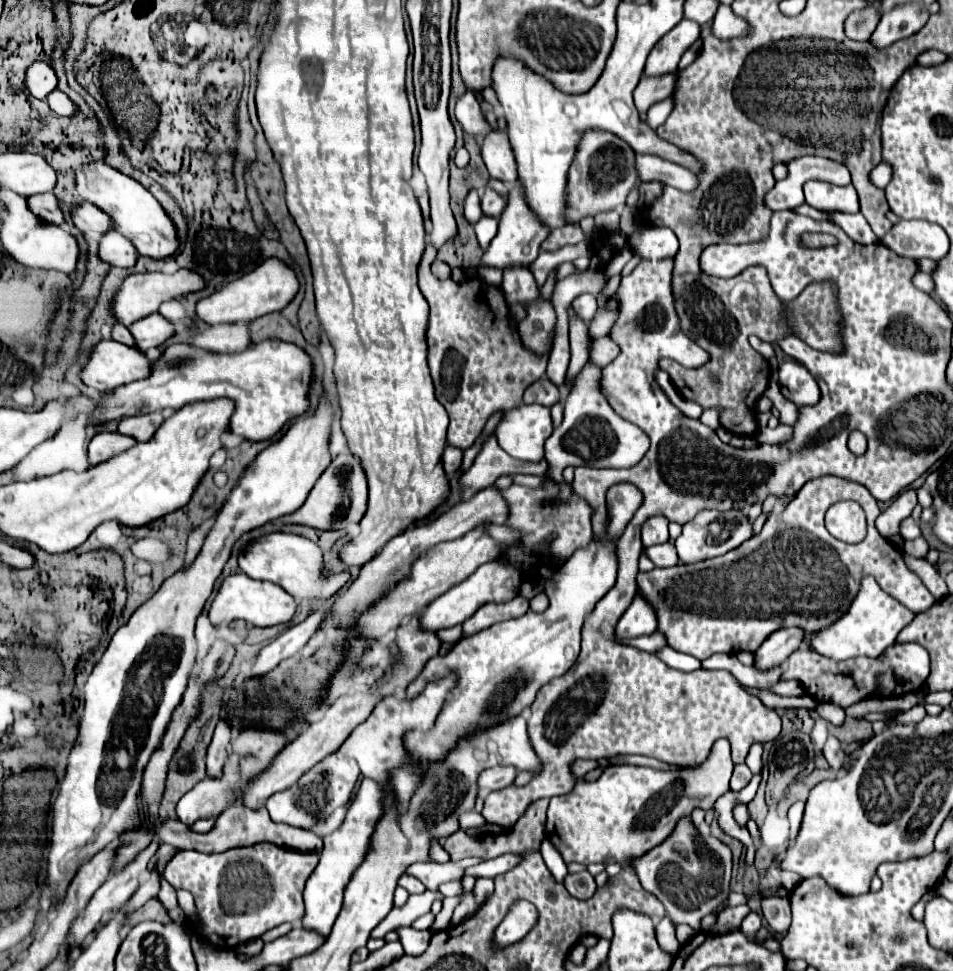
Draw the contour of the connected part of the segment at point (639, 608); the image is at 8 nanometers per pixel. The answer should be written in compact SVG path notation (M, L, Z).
M639 596L629 604L629 608L623 612L621 620L615 626L615 636L619 638L637 638L637 636L649 636L657 630L657 616L641 600Z

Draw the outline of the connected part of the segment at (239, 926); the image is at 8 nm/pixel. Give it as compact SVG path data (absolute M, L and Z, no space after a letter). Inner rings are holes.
M269 842L253 844L247 848L233 848L221 854L181 850L169 860L163 876L173 888L183 888L193 894L197 918L197 924L193 924L195 932L209 944L215 944L219 948L235 948L243 942L259 938L261 934L283 922L301 920L305 912L303 888L309 874L317 866L317 860L317 852L293 852ZM237 860L257 860L257 864L233 864ZM263 868L265 872L269 872L269 880ZM221 872L225 872L225 878L221 878Z

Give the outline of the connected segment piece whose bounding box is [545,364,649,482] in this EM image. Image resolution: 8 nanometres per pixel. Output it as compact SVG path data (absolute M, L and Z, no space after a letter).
M585 364L585 368L577 374L575 386L565 400L565 416L559 428L545 442L545 458L551 466L549 476L555 480L561 478L561 470L567 466L591 466L591 468L629 468L637 464L645 452L649 450L649 438L637 426L629 424L621 416L617 416L603 394L599 392L601 370L593 364Z

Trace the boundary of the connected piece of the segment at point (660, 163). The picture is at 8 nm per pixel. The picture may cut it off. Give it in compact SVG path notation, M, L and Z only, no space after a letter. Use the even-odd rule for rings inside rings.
M637 154L635 168L637 168L639 182L661 182L661 184L675 186L683 192L689 192L697 186L697 176L693 172L689 172L687 168L673 164L661 156Z

